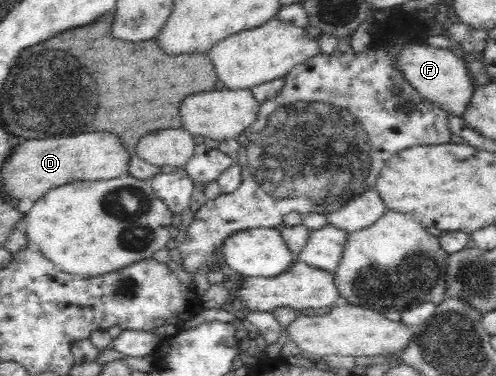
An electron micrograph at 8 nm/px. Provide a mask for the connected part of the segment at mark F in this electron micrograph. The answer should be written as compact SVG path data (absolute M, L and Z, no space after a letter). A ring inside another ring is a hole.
M409 42L394 59L394 66L425 100L433 102L449 114L462 117L474 89L466 59L448 48L432 47L426 42Z

